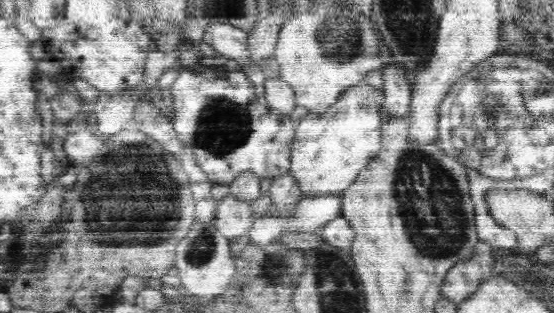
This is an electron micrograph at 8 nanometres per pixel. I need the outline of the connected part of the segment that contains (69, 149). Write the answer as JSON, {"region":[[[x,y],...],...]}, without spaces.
{"region":[[[87,129],[73,132],[72,134],[69,133],[64,139],[64,151],[66,151],[69,160],[74,161],[74,163],[80,163],[85,167],[102,148],[103,144],[102,137]]]}

